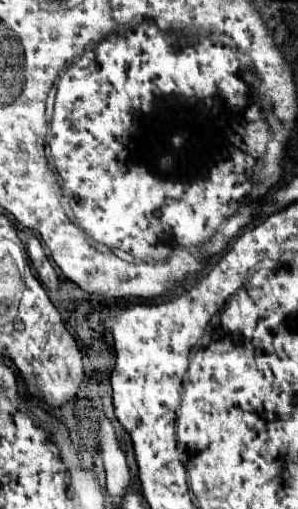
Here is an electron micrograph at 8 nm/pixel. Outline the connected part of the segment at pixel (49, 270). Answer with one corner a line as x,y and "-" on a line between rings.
45,259
43,261
43,265
41,265
41,269
39,269
39,281
47,287
47,289
57,289
57,283
59,283
59,279
57,279
57,275
55,275
55,269
53,269
53,265
49,263
49,259

